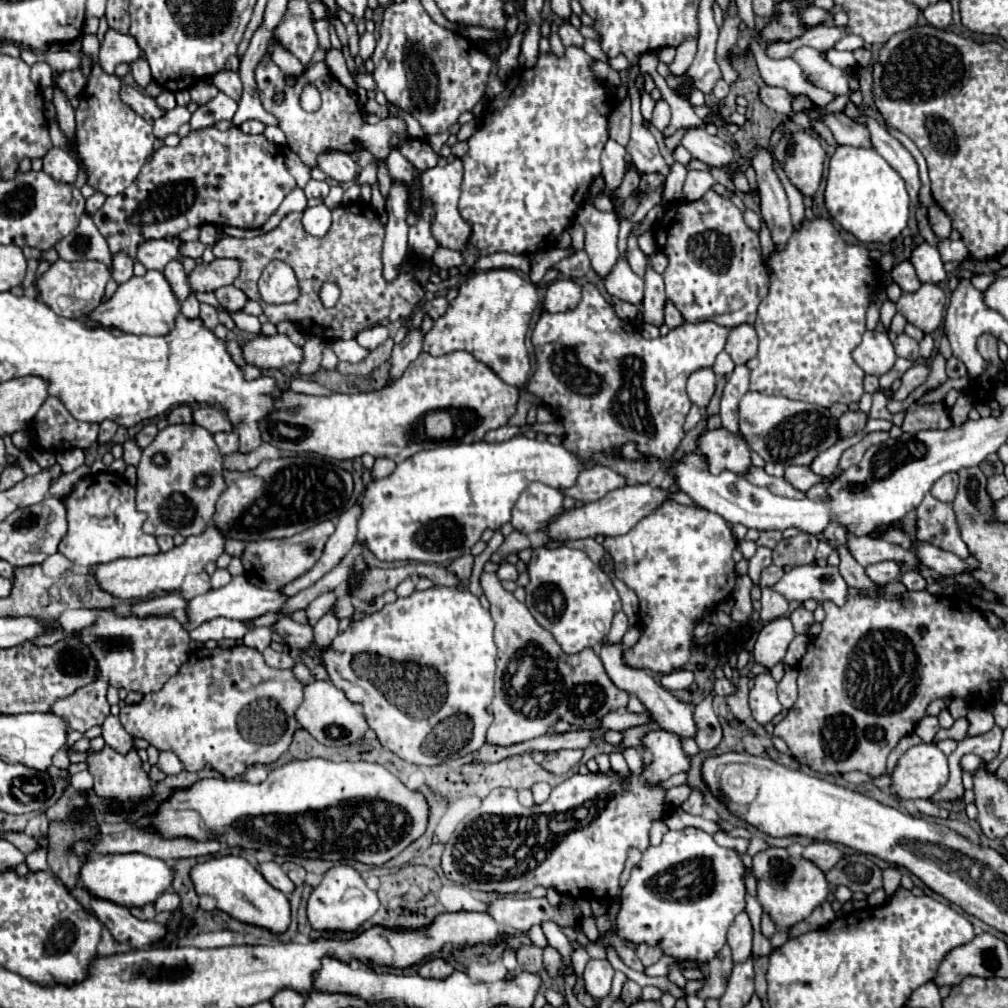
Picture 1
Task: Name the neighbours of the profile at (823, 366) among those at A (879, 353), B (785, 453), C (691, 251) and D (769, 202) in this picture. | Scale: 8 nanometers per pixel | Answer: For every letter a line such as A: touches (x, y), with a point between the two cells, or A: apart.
A: touches (853, 350)
B: touches (790, 398)
C: touches (767, 292)
D: touches (787, 242)

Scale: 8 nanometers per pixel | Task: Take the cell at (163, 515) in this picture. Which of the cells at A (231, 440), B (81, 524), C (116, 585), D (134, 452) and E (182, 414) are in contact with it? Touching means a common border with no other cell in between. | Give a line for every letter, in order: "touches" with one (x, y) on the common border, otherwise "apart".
A: touches (217, 446)
B: touches (144, 514)
C: touches (200, 533)
D: touches (140, 457)
E: touches (181, 423)

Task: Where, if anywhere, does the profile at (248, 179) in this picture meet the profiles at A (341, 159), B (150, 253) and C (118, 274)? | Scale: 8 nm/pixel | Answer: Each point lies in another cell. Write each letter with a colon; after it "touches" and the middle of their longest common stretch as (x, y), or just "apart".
A: apart
B: touches (145, 241)
C: touches (124, 251)

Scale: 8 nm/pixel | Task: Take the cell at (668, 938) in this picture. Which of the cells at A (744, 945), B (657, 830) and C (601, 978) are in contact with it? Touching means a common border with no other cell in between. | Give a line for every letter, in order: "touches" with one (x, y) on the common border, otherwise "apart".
A: touches (731, 924)
B: touches (661, 840)
C: apart

